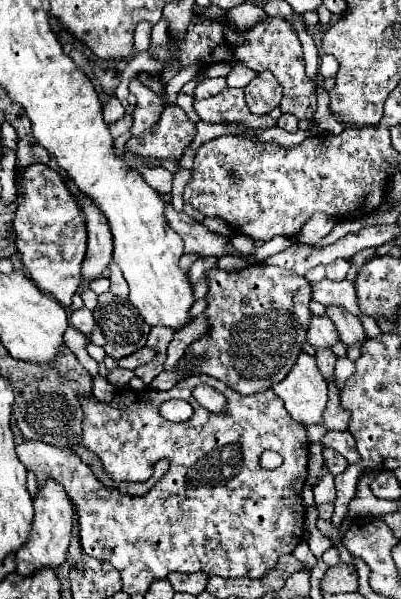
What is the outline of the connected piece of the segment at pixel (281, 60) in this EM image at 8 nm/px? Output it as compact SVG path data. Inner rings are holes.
M266 18L258 26L246 32L238 32L230 22L210 22L210 20L192 20L186 32L186 38L180 42L180 60L182 66L188 66L200 60L204 66L212 62L244 62L256 72L270 70L278 82L282 82L284 96L280 102L280 110L284 114L296 114L298 120L310 120L316 112L316 92L314 84L304 72L304 58L300 40L292 28L282 18Z

